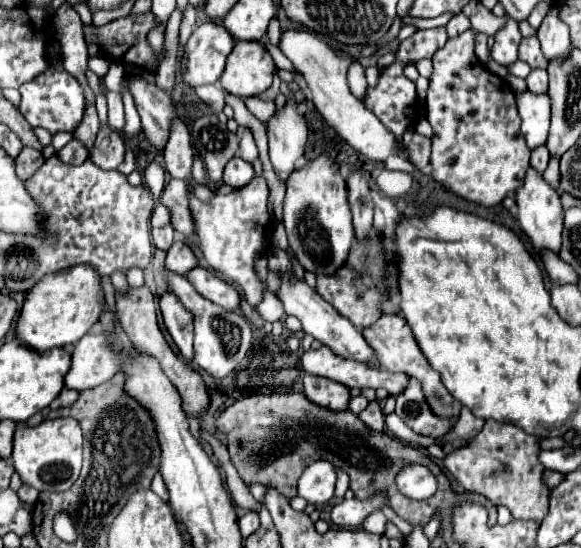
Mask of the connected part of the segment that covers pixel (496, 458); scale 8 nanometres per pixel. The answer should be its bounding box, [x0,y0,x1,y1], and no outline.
[444,419,550,521]

